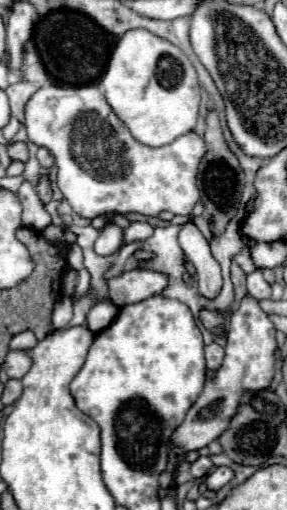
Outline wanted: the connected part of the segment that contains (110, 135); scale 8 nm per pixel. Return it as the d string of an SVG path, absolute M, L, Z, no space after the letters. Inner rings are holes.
M43 86L39 88L25 106L25 128L33 144L47 148L55 156L57 166L57 186L71 208L83 218L97 218L101 214L149 214L155 216L163 210L173 214L191 214L195 202L199 200L199 190L195 184L199 162L205 154L205 142L195 132L183 134L175 142L149 148L137 142L125 124L109 110L101 90L97 86Z

